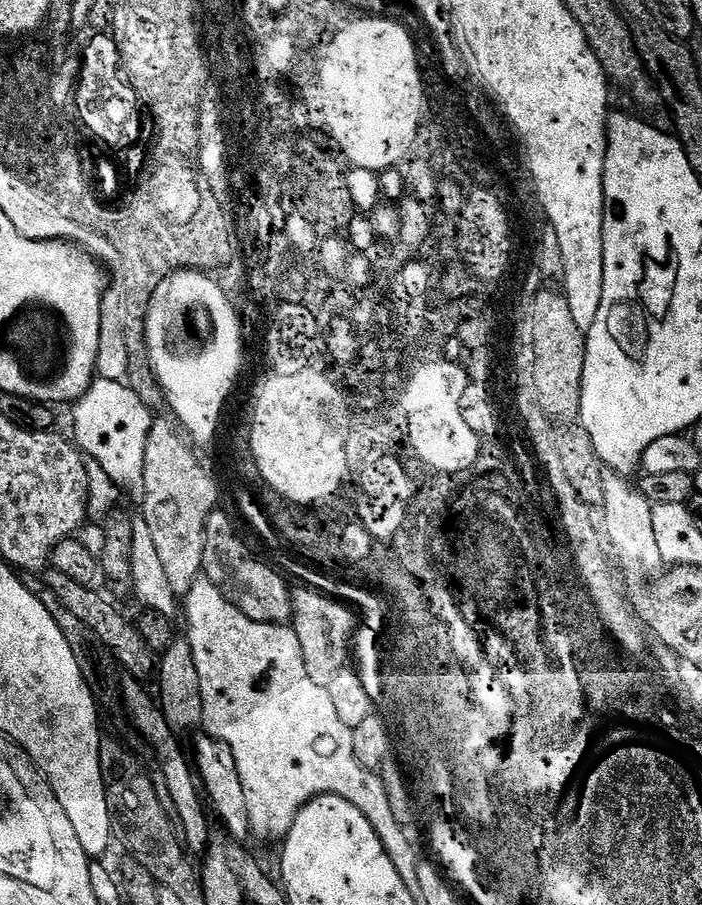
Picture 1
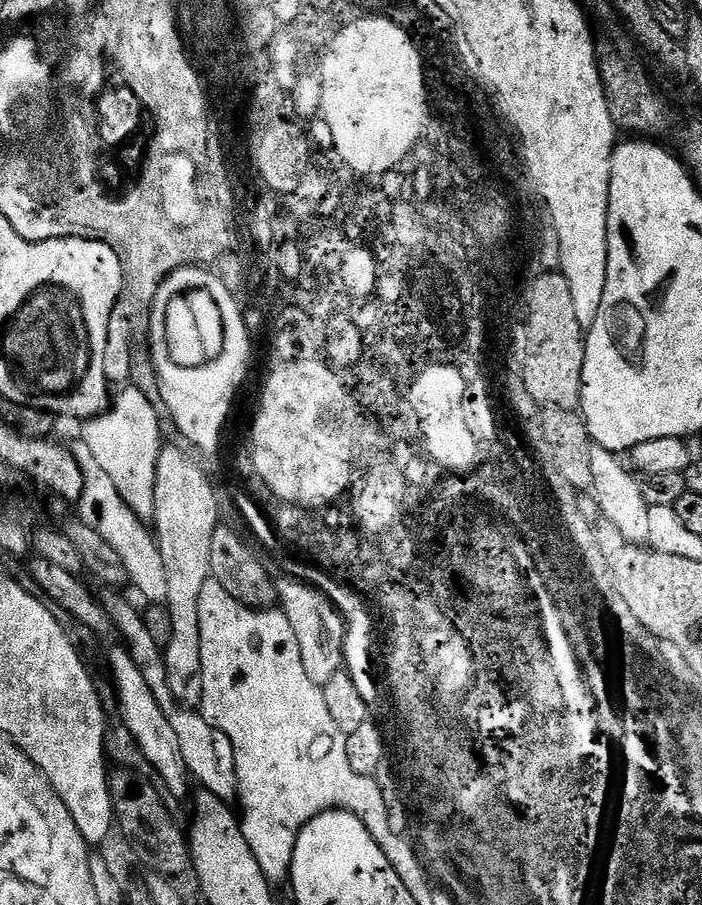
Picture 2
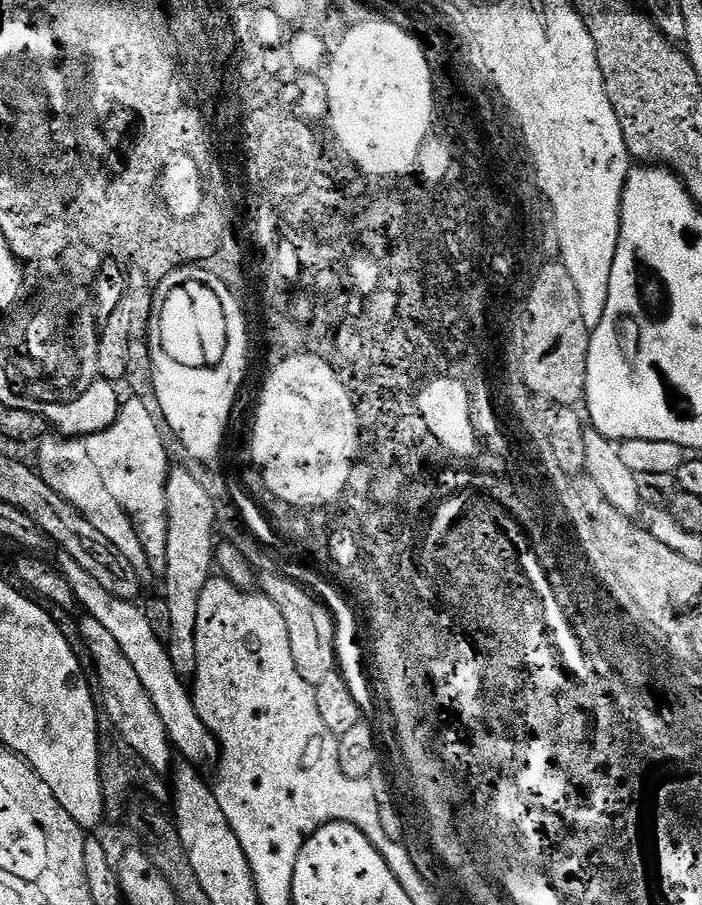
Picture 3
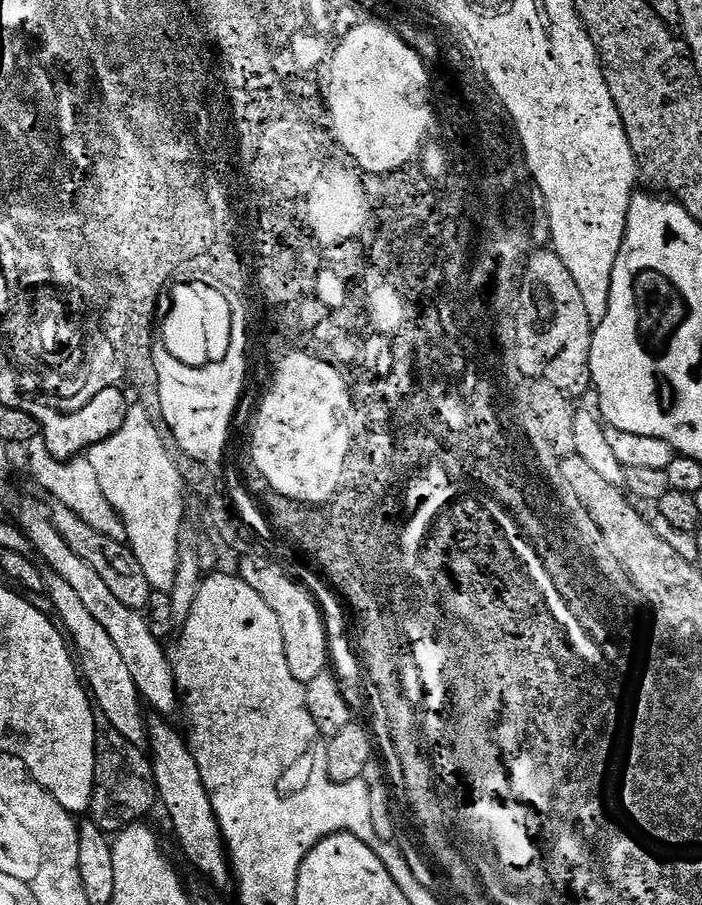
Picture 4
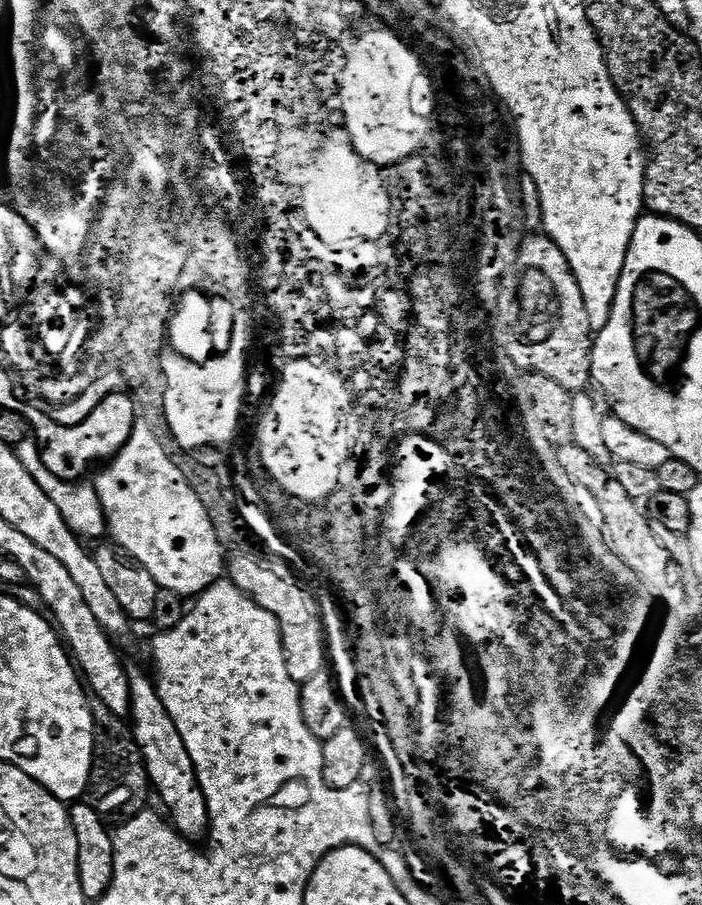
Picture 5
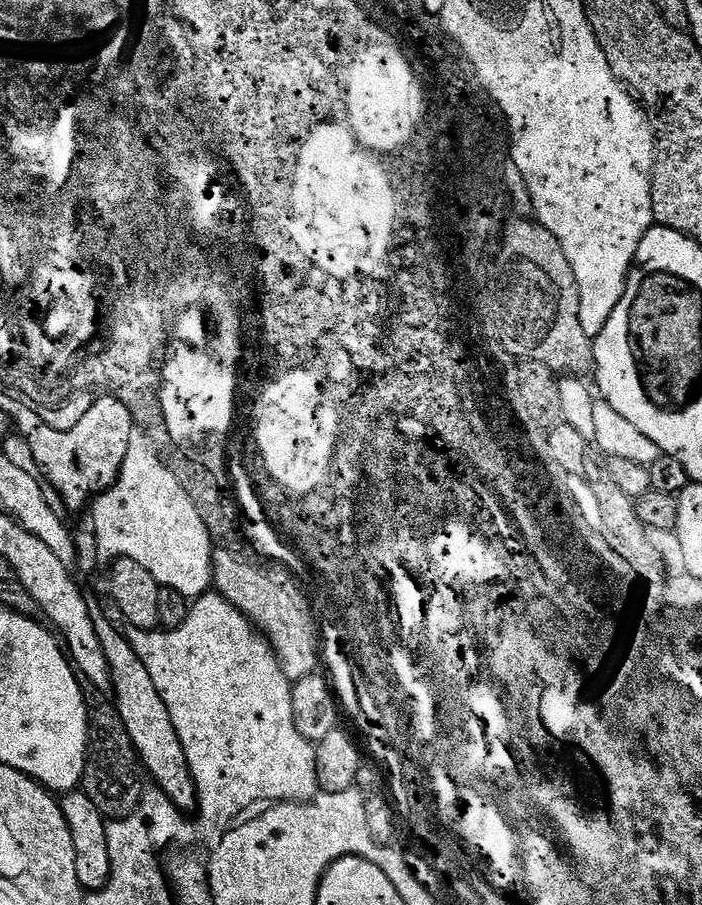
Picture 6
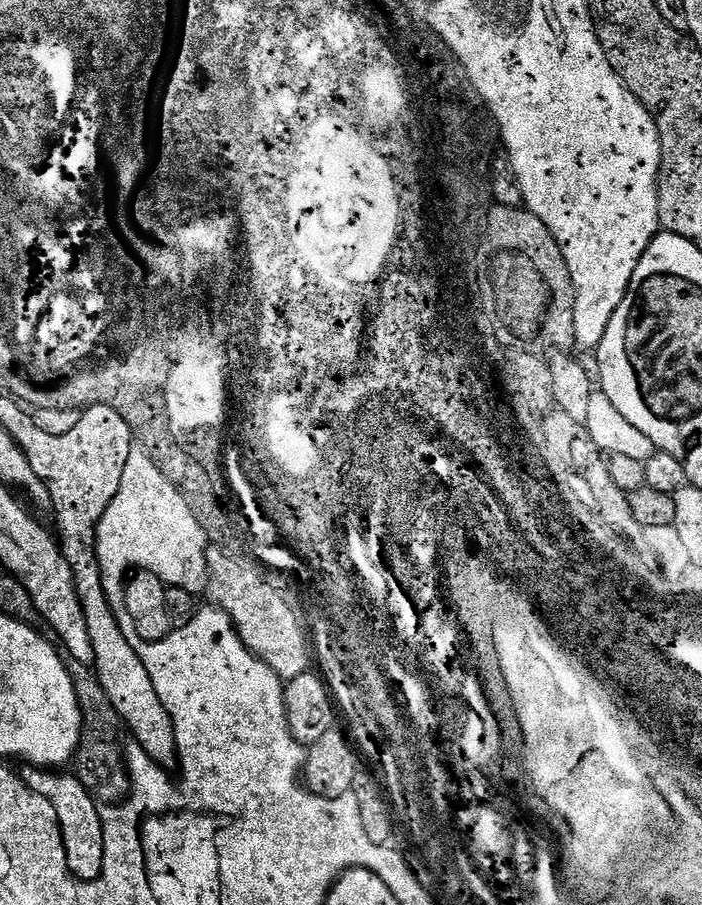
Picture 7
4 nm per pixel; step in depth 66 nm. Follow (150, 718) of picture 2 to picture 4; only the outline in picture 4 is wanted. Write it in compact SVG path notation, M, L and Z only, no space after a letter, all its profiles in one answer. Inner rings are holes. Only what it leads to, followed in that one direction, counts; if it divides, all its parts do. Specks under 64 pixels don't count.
M55 574L49 575L46 580L46 595L52 600L52 612L60 615L59 623L78 657L78 668L82 673L82 679L95 707L102 714L106 714L108 728L134 742L134 746L144 748L149 743L149 717L144 716L146 705L140 697L138 686L134 686L134 678L122 659L122 653L114 647L110 634L106 634L106 629L91 616L90 610L86 610L86 605L80 601L78 594L65 579Z

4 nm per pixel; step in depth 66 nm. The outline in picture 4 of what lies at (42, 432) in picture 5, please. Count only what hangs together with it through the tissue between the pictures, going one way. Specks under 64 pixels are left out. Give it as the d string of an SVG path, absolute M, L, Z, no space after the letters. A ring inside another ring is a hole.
M105 386L89 400L84 400L79 405L77 412L65 410L49 410L40 407L33 413L40 420L43 428L42 435L49 447L50 454L59 461L75 460L81 454L87 453L96 443L110 438L126 422L126 414L130 407L130 401L116 388Z

